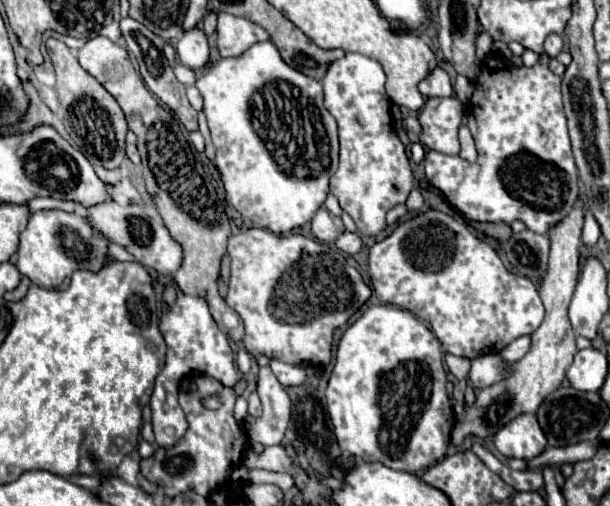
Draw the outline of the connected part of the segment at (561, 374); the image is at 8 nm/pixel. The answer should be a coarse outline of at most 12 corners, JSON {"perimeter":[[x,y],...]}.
{"perimeter":[[583,201],[549,229],[545,319],[507,377],[451,433],[493,433],[535,413],[577,353],[567,307],[579,279]]}

